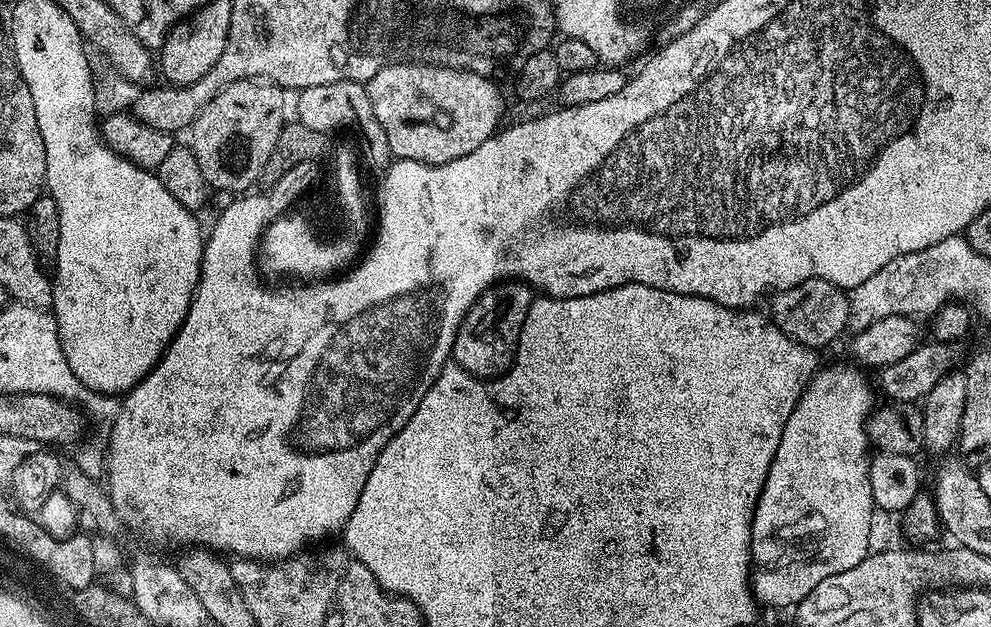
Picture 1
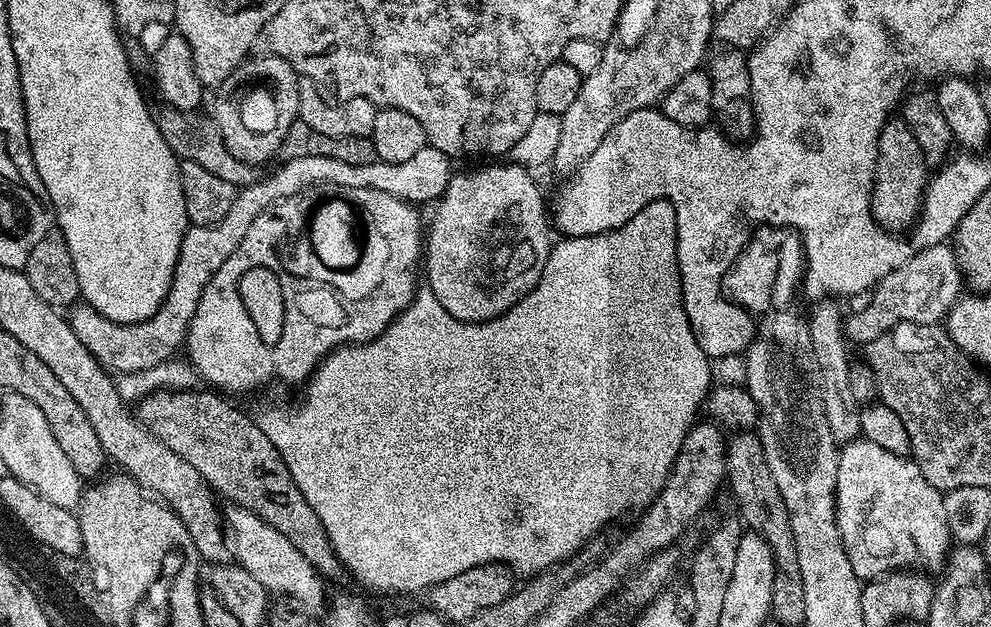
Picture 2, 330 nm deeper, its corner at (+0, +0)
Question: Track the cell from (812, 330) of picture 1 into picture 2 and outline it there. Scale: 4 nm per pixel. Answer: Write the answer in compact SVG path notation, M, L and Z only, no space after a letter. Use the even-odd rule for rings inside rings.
M947 243L935 244L912 255L916 256L910 257L905 264L903 261L890 274L879 277L871 293L872 301L844 320L844 333L853 345L874 342L874 338L882 338L882 334L899 324L940 324L961 299L962 273L955 247Z

